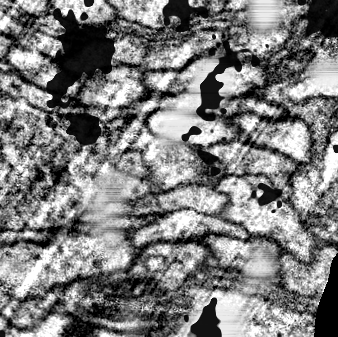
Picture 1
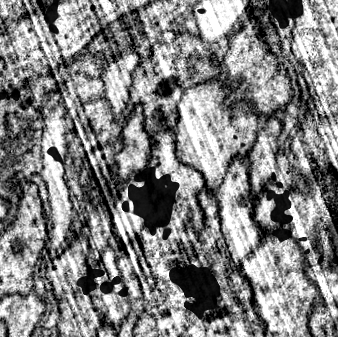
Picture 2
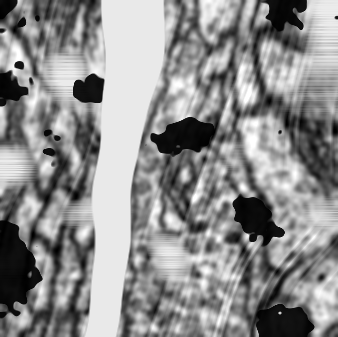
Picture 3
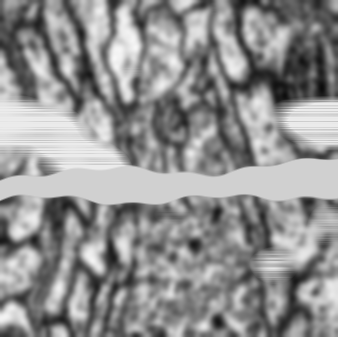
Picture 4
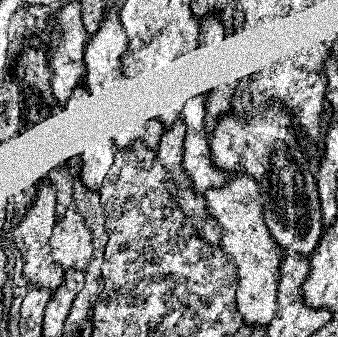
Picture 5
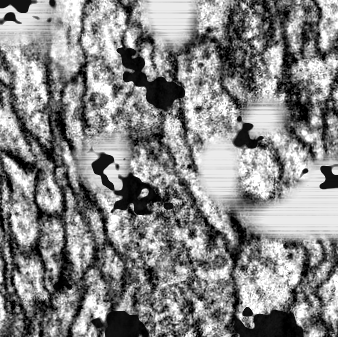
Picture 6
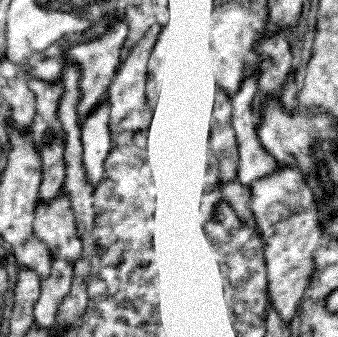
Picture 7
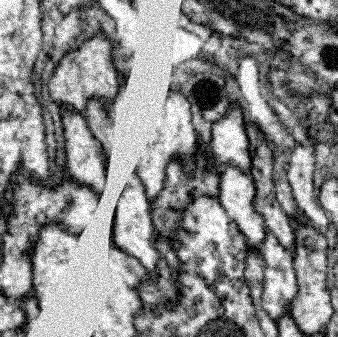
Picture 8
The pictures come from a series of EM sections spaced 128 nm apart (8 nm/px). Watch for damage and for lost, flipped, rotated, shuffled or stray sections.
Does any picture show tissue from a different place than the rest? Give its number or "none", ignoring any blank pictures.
none

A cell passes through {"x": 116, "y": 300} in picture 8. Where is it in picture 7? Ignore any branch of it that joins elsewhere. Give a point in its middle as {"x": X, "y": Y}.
{"x": 284, "y": 202}

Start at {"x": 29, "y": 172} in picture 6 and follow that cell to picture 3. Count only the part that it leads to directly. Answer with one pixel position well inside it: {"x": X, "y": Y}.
{"x": 30, "y": 207}

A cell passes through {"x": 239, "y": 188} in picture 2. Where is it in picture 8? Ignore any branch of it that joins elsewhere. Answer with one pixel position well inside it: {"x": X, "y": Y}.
{"x": 130, "y": 226}

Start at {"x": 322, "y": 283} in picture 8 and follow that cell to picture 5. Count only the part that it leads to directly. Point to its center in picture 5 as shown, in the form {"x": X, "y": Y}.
{"x": 33, "y": 237}

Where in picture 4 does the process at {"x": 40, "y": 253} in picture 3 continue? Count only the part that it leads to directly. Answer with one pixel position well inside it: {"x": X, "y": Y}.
{"x": 79, "y": 303}

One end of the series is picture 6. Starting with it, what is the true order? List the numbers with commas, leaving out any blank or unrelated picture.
6, 3, 4, 1, 7, 5, 2, 8

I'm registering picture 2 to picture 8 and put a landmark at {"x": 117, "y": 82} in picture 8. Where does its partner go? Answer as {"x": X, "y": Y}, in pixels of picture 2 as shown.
{"x": 218, "y": 114}

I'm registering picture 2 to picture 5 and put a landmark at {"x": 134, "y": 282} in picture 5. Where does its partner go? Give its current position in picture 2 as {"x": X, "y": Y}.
{"x": 172, "y": 319}

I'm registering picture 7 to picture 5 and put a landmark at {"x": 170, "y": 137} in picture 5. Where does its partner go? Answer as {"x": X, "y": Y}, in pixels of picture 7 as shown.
{"x": 219, "y": 142}

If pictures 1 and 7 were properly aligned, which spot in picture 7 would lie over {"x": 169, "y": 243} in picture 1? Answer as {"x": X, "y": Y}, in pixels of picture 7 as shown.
{"x": 262, "y": 119}

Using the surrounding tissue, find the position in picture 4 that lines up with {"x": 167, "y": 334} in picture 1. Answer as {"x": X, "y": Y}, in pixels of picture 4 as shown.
{"x": 336, "y": 51}

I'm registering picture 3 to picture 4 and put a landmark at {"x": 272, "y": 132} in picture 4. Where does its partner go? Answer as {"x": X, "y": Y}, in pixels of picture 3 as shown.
{"x": 299, "y": 175}

